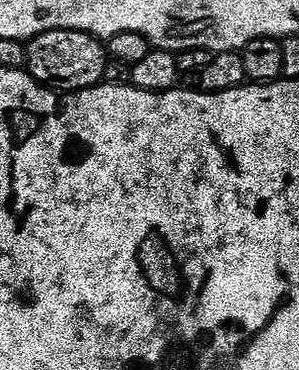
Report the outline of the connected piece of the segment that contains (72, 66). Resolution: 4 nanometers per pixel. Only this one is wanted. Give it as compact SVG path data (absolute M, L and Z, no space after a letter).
M48 30L28 39L24 69L43 86L58 92L72 92L102 85L106 61L106 43L93 34L74 30Z

